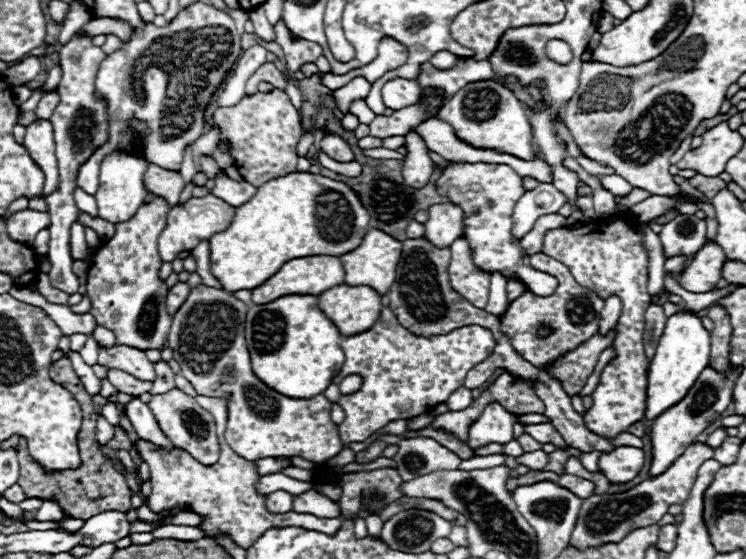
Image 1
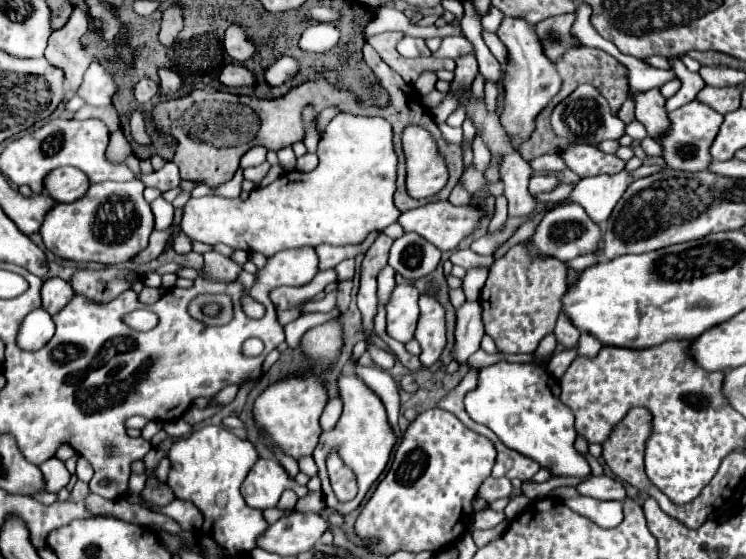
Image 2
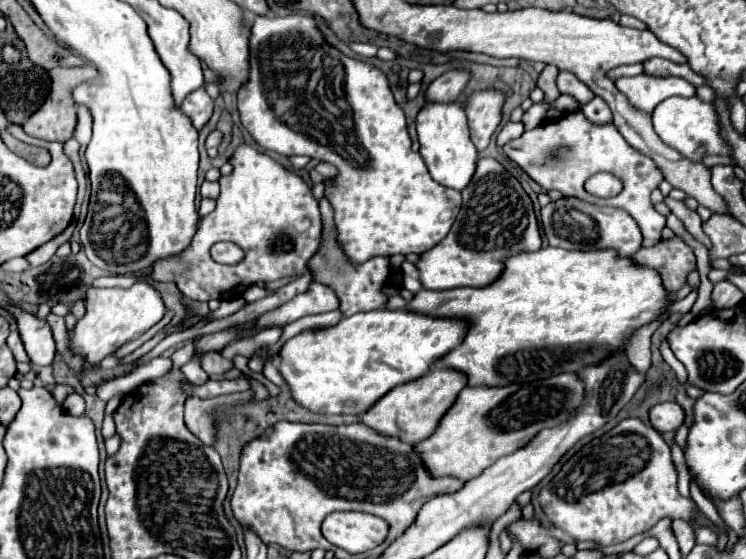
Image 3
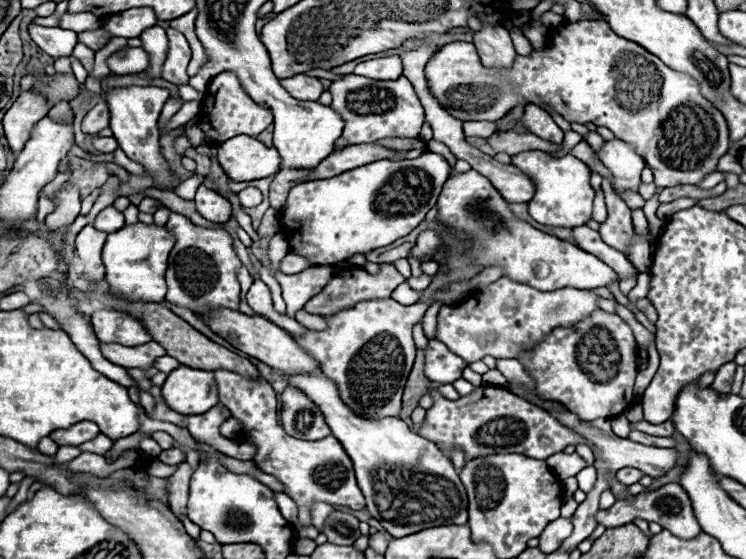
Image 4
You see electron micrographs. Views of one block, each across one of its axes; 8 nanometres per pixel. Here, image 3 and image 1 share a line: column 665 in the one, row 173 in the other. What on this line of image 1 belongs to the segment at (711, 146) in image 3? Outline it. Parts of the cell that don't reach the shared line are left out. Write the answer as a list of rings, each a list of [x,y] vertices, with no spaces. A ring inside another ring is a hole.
[[[110,154],[102,166],[100,166],[100,188],[96,192],[96,202],[98,202],[98,216],[106,222],[118,224],[118,222],[126,222],[134,216],[134,212],[144,204],[146,198],[146,190],[142,184],[142,176],[144,170],[148,168],[148,164],[144,162],[142,156],[138,154]]]

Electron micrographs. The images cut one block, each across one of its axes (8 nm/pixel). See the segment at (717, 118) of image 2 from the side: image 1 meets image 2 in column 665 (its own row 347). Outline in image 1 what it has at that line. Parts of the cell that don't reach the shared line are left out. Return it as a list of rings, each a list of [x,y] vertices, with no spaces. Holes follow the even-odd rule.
[[[154,198],[150,204],[138,208],[130,222],[120,222],[116,234],[104,242],[88,268],[86,292],[92,300],[90,314],[98,326],[116,334],[116,344],[126,344],[138,350],[160,348],[166,342],[172,318],[166,312],[166,282],[158,278],[162,266],[158,254],[158,236],[166,226],[170,206],[164,198]]]

